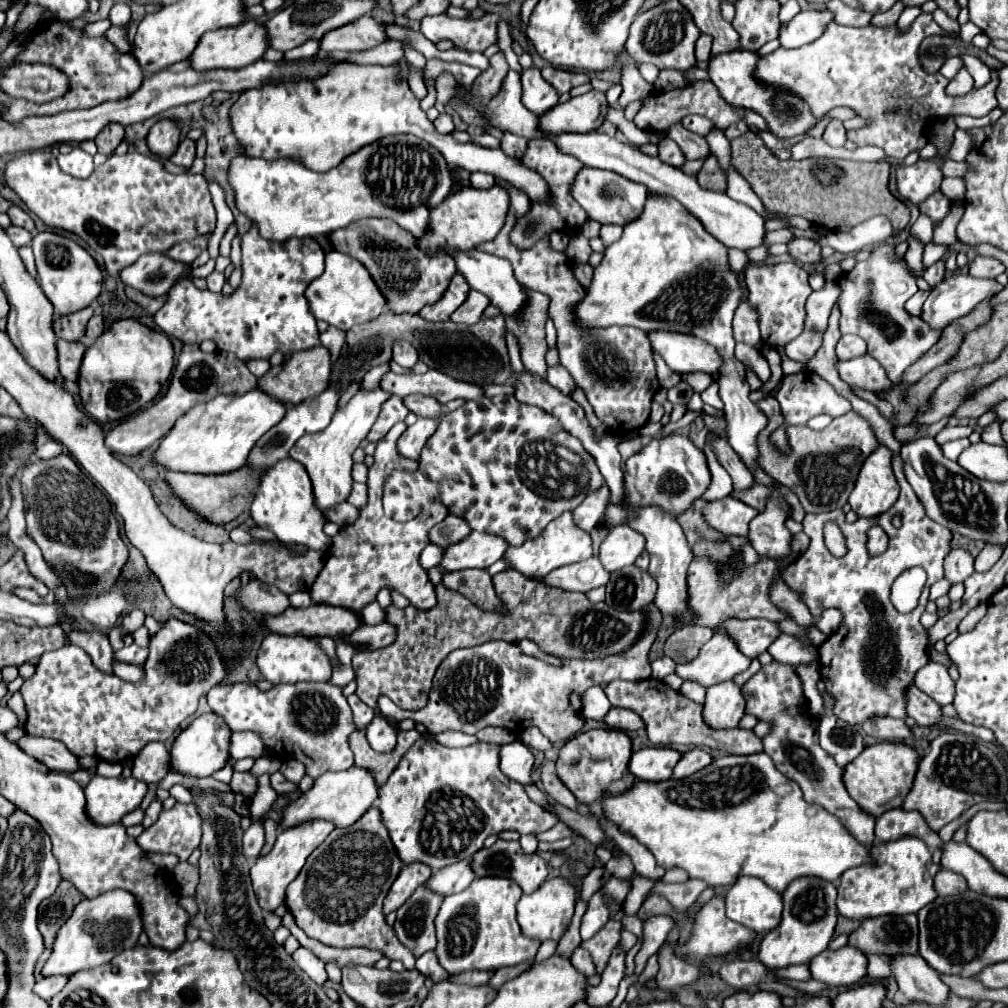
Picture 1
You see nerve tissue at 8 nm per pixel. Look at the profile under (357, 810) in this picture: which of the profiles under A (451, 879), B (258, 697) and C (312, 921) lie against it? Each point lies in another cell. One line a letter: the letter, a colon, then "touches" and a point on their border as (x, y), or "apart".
A: apart
B: touches (334, 771)
C: touches (357, 820)

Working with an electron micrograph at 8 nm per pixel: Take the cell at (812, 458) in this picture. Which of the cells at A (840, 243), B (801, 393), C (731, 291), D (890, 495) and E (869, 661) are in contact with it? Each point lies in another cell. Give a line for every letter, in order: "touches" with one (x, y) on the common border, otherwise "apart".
A: apart
B: touches (780, 409)
C: touches (759, 432)
D: touches (859, 472)
E: touches (824, 511)

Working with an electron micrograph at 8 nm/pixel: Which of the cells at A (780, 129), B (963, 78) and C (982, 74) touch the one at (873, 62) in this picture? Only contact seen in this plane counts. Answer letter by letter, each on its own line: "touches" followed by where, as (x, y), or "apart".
A: touches (781, 90)
B: touches (956, 96)
C: touches (987, 82)

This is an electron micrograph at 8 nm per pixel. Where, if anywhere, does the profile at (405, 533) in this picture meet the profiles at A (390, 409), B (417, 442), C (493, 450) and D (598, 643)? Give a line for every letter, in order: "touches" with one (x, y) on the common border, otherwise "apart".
A: touches (390, 429)
B: touches (399, 452)
C: touches (420, 509)
D: touches (430, 607)

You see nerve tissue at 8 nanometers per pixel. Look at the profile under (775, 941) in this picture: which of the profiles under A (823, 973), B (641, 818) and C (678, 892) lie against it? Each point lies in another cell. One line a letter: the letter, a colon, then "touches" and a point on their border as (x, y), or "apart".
A: touches (817, 954)
B: touches (812, 878)
C: apart

